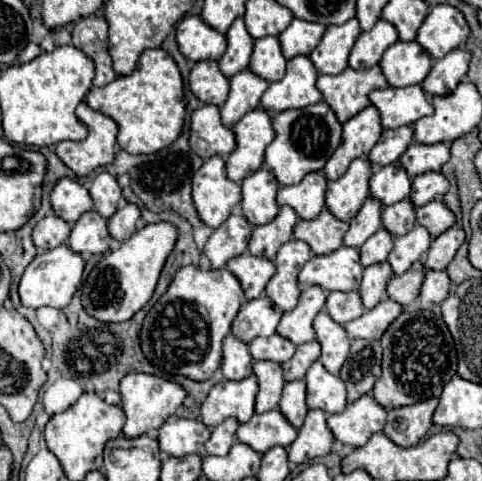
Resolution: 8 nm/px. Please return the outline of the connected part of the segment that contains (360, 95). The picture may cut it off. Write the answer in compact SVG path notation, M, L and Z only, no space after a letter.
M380 66L354 70L346 68L338 76L322 74L318 76L318 90L324 94L324 102L336 112L338 120L344 124L360 110L370 106L368 94L374 88L386 88L388 80Z

